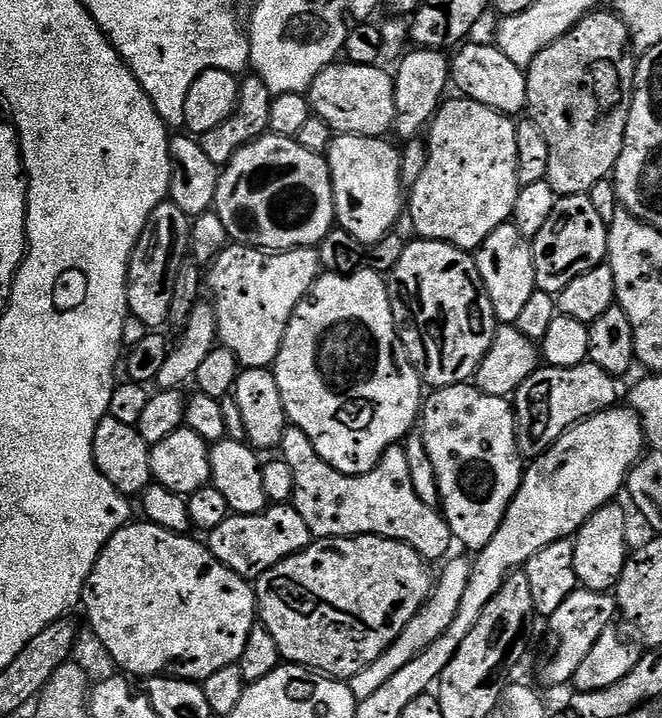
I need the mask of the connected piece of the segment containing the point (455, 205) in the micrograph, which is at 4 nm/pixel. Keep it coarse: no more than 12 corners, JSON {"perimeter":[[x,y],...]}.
{"perimeter":[[448,98],[406,212],[475,250],[522,187],[517,121]]}

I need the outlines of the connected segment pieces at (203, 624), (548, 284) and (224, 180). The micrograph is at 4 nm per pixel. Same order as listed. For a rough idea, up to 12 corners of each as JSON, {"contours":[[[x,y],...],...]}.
{"contours":[[[129,522],[82,604],[129,677],[239,661],[256,594],[201,541]],[[591,195],[562,196],[531,240],[539,291],[605,263]],[[259,136],[223,165],[229,241],[316,248],[336,224],[327,159]]]}

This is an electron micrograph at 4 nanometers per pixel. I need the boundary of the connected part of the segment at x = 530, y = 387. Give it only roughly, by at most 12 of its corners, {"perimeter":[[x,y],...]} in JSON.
{"perimeter":[[537,367],[514,394],[516,448],[535,460],[617,407],[617,377]]}

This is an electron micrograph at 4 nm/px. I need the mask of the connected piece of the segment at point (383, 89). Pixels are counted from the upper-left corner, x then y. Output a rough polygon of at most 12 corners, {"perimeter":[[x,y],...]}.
{"perimeter":[[337,62],[306,93],[333,133],[387,137],[394,80]]}

